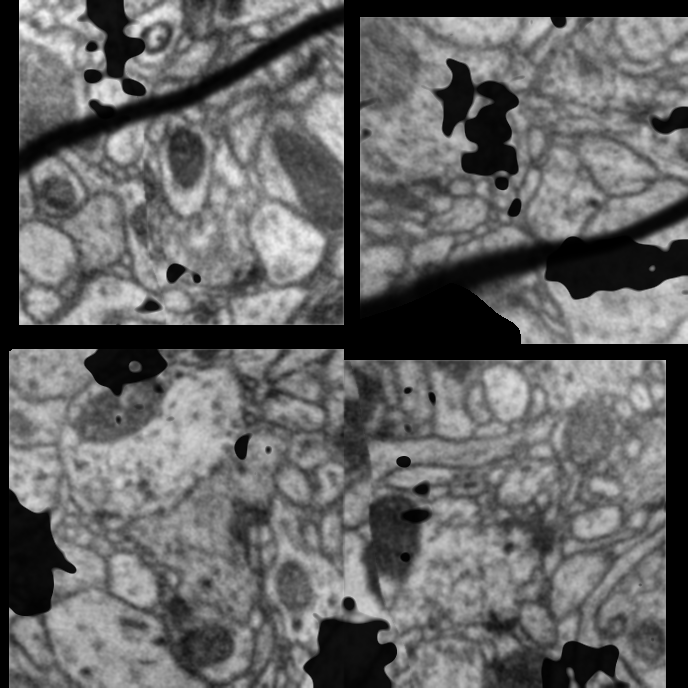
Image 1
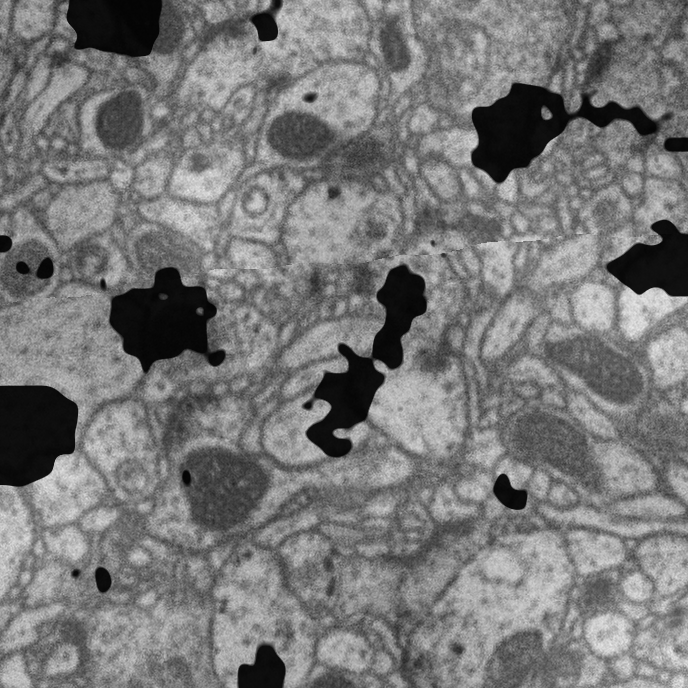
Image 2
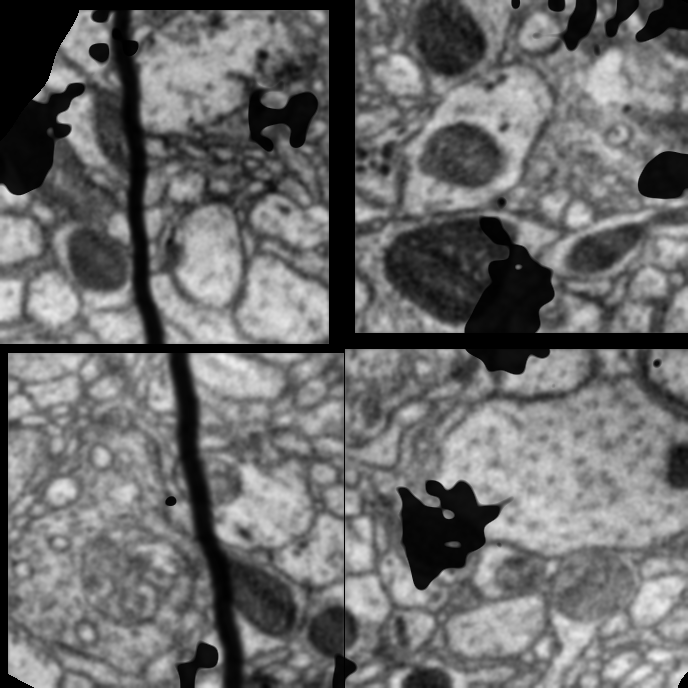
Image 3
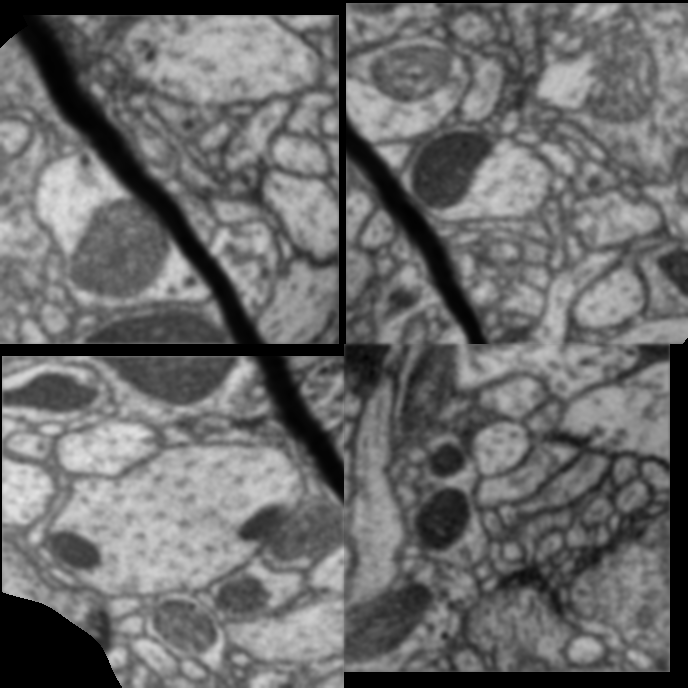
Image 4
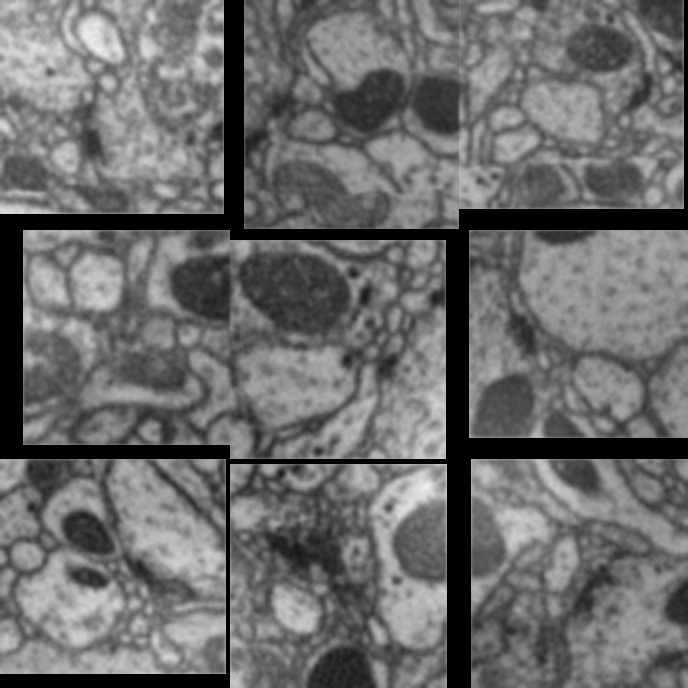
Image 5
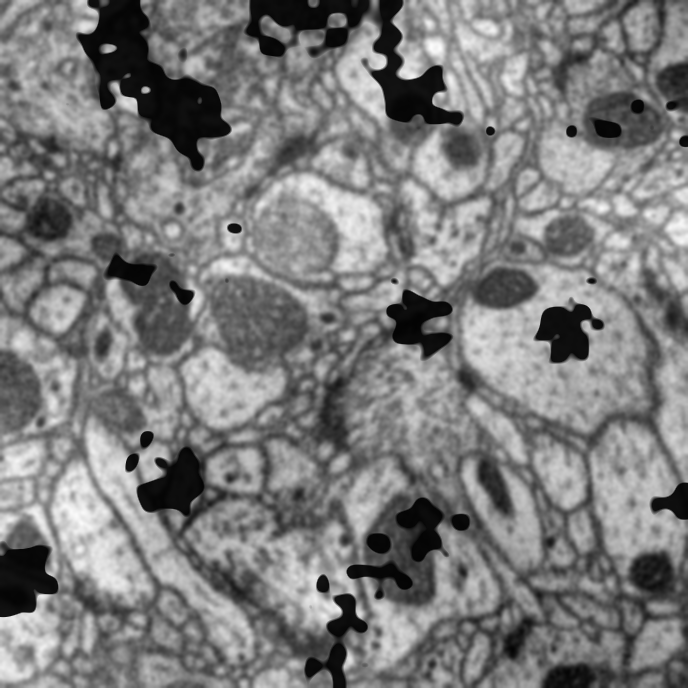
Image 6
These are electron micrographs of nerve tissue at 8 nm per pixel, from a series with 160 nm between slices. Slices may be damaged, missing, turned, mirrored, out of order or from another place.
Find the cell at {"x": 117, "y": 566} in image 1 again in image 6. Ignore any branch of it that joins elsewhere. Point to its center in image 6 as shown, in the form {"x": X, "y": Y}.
{"x": 114, "y": 466}

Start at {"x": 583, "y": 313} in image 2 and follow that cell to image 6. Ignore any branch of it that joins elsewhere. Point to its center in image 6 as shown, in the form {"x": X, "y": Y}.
{"x": 57, "y": 308}

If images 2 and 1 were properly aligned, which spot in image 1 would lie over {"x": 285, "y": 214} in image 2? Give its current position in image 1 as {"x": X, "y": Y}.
{"x": 152, "y": 0}

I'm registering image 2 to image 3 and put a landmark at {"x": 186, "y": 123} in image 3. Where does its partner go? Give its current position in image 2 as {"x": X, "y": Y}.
{"x": 507, "y": 544}

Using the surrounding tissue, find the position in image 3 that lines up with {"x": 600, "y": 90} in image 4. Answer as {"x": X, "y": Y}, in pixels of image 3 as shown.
{"x": 140, "y": 588}

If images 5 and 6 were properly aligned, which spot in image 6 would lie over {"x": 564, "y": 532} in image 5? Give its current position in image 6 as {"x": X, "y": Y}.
{"x": 495, "y": 595}

